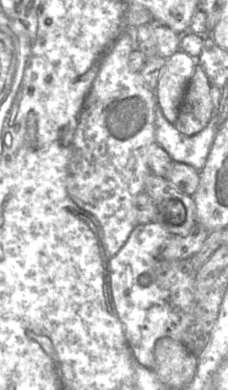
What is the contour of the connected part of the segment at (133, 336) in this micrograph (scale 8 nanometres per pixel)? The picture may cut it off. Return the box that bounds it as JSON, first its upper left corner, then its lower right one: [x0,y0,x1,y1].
[108,222,199,370]

